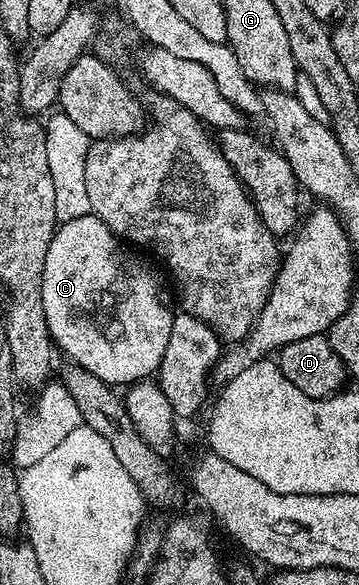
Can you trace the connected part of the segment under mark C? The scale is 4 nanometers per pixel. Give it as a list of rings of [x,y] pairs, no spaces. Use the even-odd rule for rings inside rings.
[[[89,212],[86,216],[78,216],[78,220],[59,223],[56,235],[50,240],[50,248],[46,251],[46,268],[42,268],[42,308],[46,316],[48,331],[52,337],[55,349],[65,354],[65,359],[71,360],[75,365],[86,368],[86,372],[94,372],[98,380],[108,383],[113,388],[127,387],[151,379],[160,369],[160,361],[166,352],[166,343],[170,341],[170,328],[174,310],[168,307],[168,298],[164,295],[164,282],[144,262],[139,262],[133,251],[125,246],[116,233],[109,228],[96,214]]]

